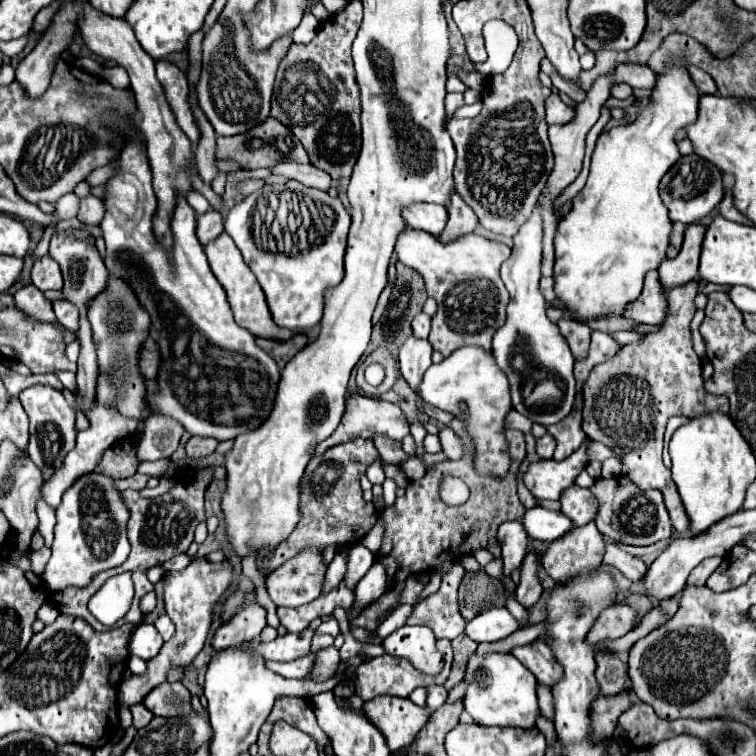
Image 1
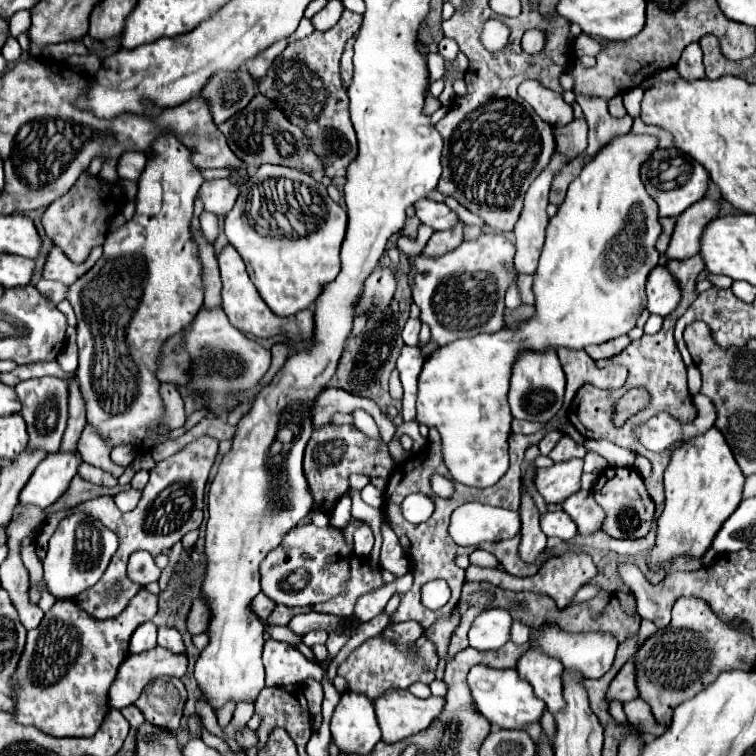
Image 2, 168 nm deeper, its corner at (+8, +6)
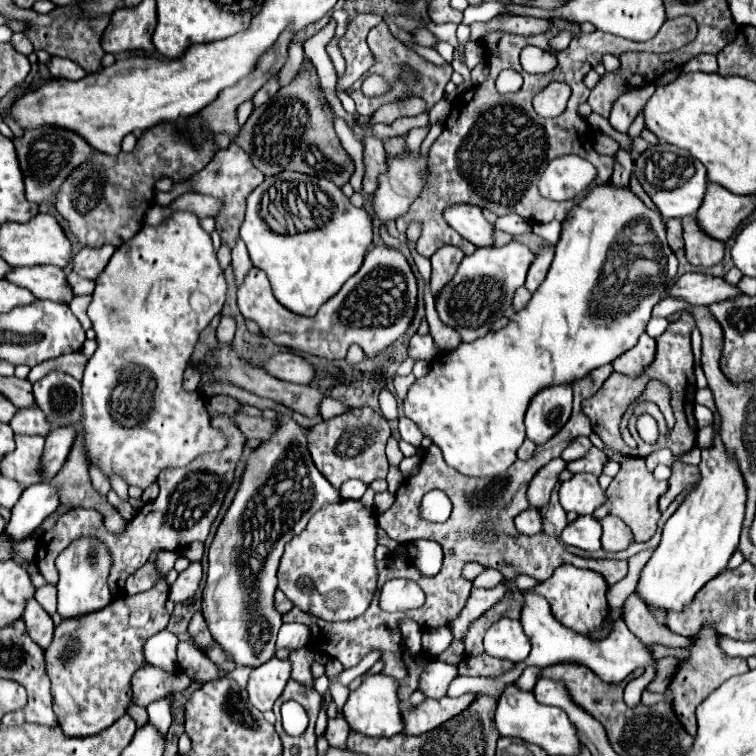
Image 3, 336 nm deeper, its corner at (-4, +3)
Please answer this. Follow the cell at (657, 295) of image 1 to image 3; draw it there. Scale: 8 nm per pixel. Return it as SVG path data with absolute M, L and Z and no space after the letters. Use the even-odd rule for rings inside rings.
M686 273L670 289L670 295L680 297L690 305L708 305L736 299L742 295L742 291L736 285L724 281L722 277L712 277L704 273Z

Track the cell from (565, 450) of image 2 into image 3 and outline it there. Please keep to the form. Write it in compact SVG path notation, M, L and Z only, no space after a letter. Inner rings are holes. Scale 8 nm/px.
M592 447L586 457L568 463L568 471L570 473L592 473L592 475L600 477L602 475L602 467L606 465L606 461L608 461L608 457L600 449Z

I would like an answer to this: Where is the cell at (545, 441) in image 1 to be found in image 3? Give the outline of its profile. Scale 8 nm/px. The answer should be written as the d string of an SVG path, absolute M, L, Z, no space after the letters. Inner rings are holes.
M578 437L578 439L574 439L574 441L564 449L562 459L564 459L564 461L576 461L576 459L584 457L590 447L592 447L592 441L590 441L588 437Z

